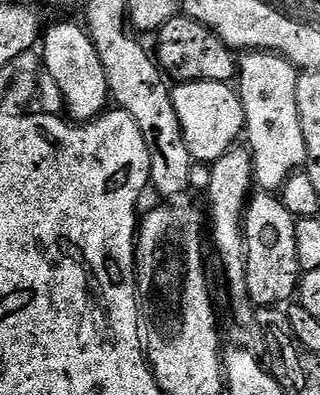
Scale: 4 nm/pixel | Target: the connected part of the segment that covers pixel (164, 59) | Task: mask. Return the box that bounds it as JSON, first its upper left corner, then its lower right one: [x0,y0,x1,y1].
[154,17,238,84]

